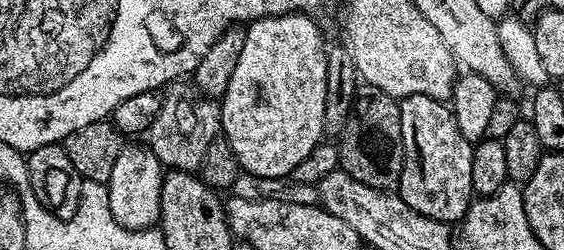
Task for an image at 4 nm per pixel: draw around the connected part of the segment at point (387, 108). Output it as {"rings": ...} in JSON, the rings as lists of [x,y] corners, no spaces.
{"rings":[[[367,85],[356,88],[356,100],[344,131],[338,137],[340,148],[339,170],[344,171],[354,181],[362,181],[362,185],[370,185],[370,189],[378,189],[389,193],[400,186],[402,169],[404,168],[404,146],[402,145],[402,113],[399,102],[382,89],[374,89]]]}

